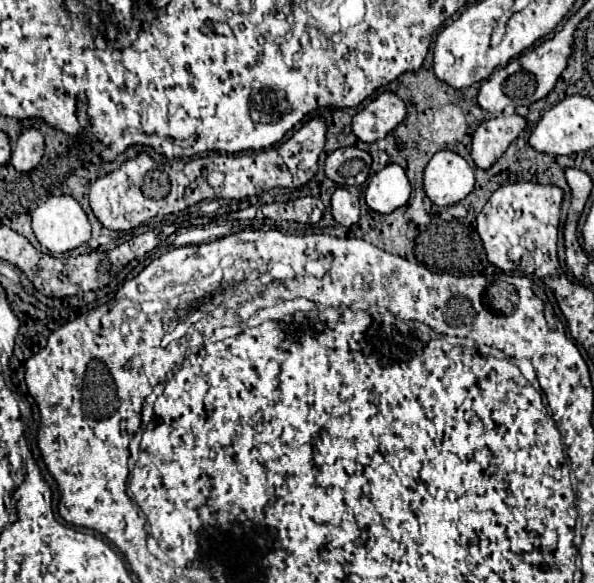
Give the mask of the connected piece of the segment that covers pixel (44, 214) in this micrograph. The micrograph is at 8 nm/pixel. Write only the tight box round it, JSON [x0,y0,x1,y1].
[31,196,91,254]

